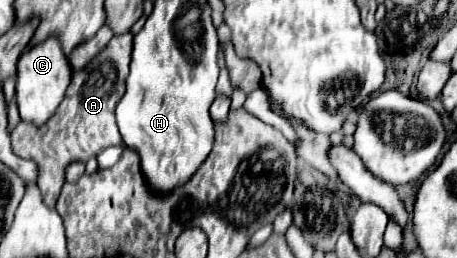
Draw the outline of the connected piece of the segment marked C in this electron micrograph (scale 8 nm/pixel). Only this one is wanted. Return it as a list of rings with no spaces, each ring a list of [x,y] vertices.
[[[47,37],[45,41],[31,45],[23,51],[19,63],[17,63],[17,105],[19,105],[19,115],[23,121],[29,123],[45,123],[53,111],[59,107],[65,89],[69,87],[69,79],[71,79],[71,63],[67,59],[67,55],[61,49],[61,41],[59,37]]]

